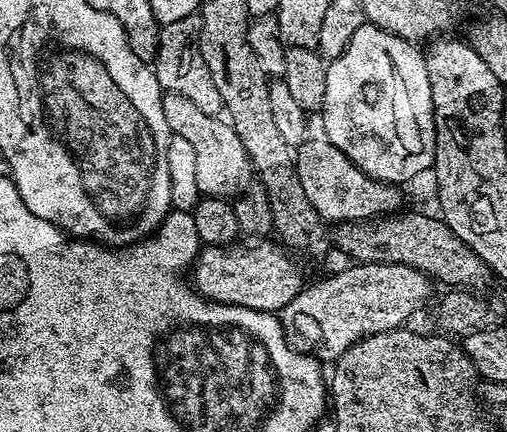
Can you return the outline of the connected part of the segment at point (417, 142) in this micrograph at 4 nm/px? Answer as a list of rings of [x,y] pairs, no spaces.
[[[365,24],[361,28],[357,28],[357,32],[353,32],[353,40],[349,40],[345,52],[341,56],[330,59],[327,75],[325,76],[325,100],[323,101],[321,117],[323,117],[324,130],[322,130],[322,133],[326,139],[339,148],[353,165],[359,168],[361,172],[367,174],[371,179],[383,183],[406,184],[411,176],[416,175],[417,172],[431,168],[434,164],[434,110],[433,99],[430,95],[429,75],[426,72],[426,60],[416,43],[407,42],[401,36],[397,36],[388,30],[383,30],[380,26]]]

